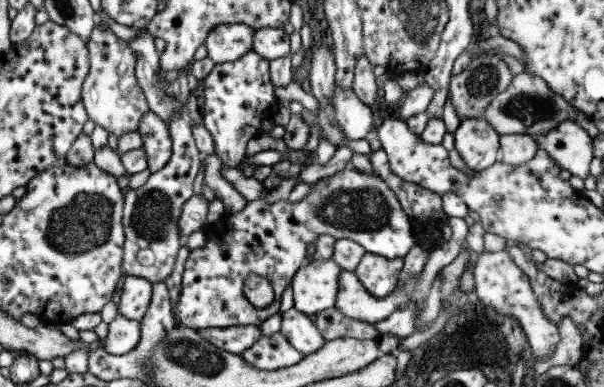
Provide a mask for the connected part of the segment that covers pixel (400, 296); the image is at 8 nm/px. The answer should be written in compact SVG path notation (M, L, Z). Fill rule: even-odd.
M340 271L340 281L335 297L334 307L339 309L342 315L352 319L376 323L386 319L394 310L408 307L407 301L415 283L420 279L418 275L409 275L408 280L398 288L395 288L390 295L376 300L371 299L369 293L364 289L353 271Z

